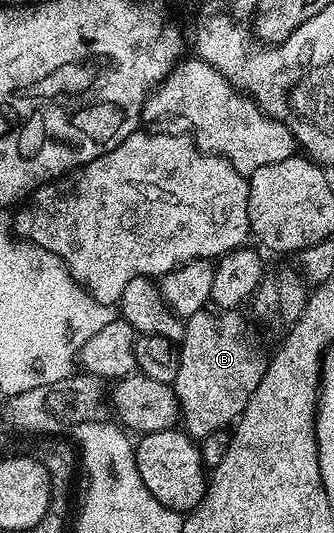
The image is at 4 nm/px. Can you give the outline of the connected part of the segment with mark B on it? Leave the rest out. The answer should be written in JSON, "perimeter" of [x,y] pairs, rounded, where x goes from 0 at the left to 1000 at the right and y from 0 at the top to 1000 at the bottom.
{"perimeter":[[[608,580],[554,600],[557,623],[539,640],[533,690],[515,713],[521,743],[533,747],[539,794],[560,816],[584,827],[602,827],[635,812],[686,803],[743,760],[766,722],[796,698],[799,660],[772,659],[754,638],[737,636],[737,606],[701,580],[656,587],[641,580]]]}

